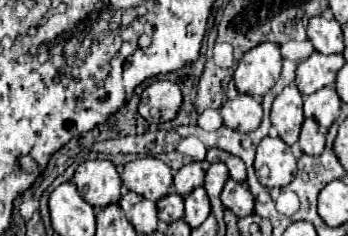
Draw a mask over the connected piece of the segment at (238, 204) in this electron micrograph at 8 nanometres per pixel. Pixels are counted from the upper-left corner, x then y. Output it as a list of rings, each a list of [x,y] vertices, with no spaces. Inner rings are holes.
[[[232,178],[226,182],[222,190],[222,204],[224,208],[232,210],[238,218],[250,216],[254,212],[254,196],[246,188],[246,184],[234,182]]]

